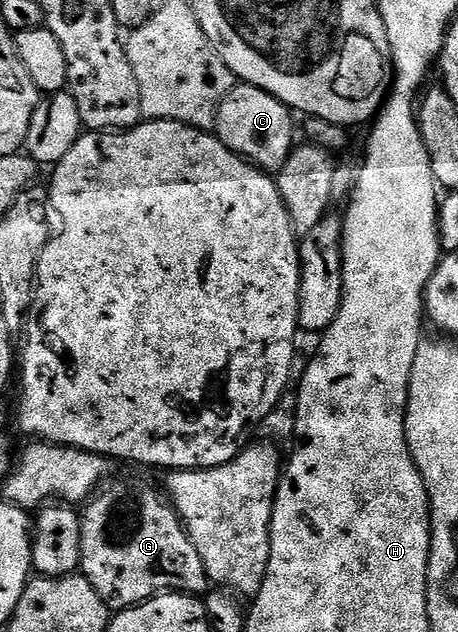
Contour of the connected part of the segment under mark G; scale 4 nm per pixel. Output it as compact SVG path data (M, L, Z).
M111 479L101 482L92 498L83 504L80 521L82 525L82 561L80 562L80 571L90 581L90 585L94 585L98 597L102 597L102 601L108 607L109 612L115 613L124 611L127 607L137 607L140 603L145 603L147 599L152 599L156 595L162 595L169 591L182 591L185 595L203 596L209 590L210 580L206 569L202 565L202 557L198 557L198 549L194 549L194 545L184 528L184 523L180 520L180 514L177 513L175 507L166 498L165 492L161 488L159 491L148 479Z

